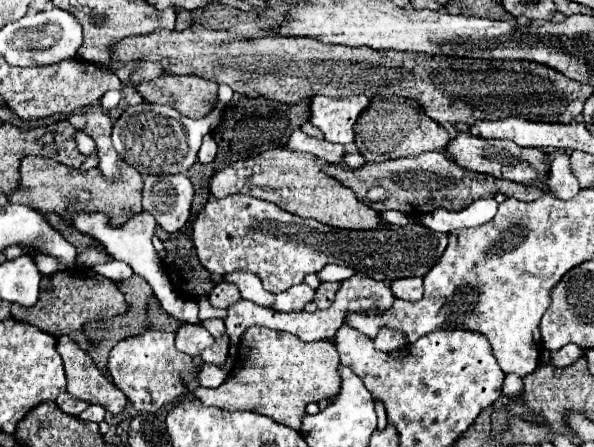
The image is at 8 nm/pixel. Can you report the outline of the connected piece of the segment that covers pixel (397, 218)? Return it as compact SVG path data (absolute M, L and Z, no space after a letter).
M384 210L378 216L380 216L382 222L390 222L390 224L408 224L410 222L408 216L404 216L400 212L392 212L392 210Z

